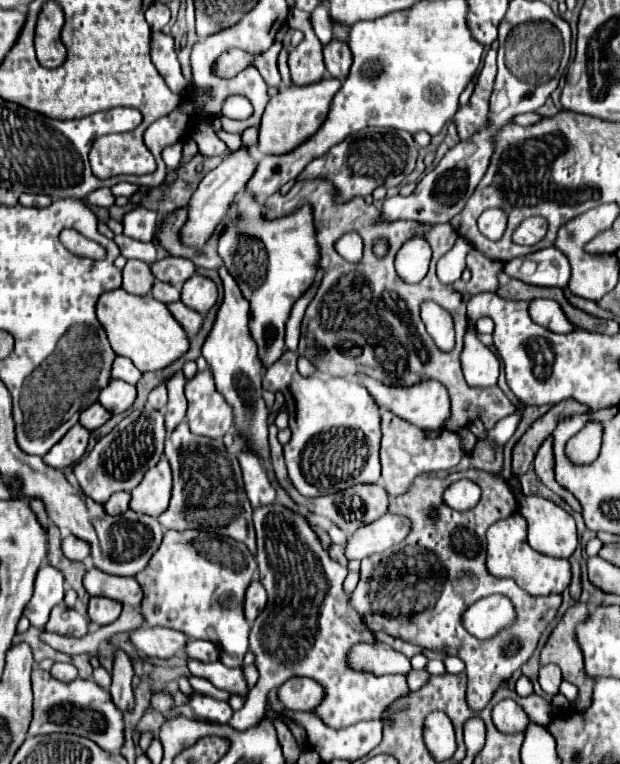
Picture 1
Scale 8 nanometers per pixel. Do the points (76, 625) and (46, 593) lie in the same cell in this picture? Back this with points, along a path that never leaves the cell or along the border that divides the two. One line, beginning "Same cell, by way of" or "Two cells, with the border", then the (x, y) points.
Two cells, with the border (44, 629), (45, 624), (47, 624), (47, 622), (49, 621), (53, 608), (55, 606), (58, 606), (59, 604), (64, 603)

